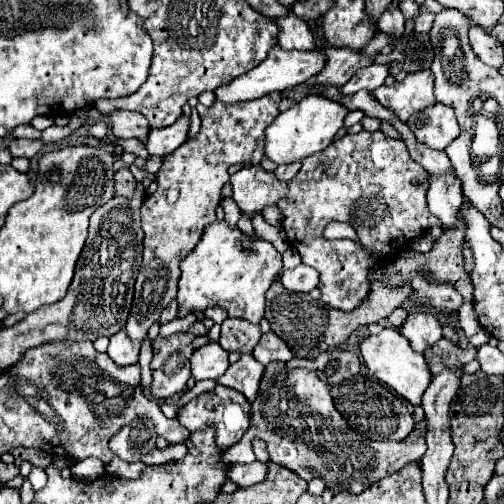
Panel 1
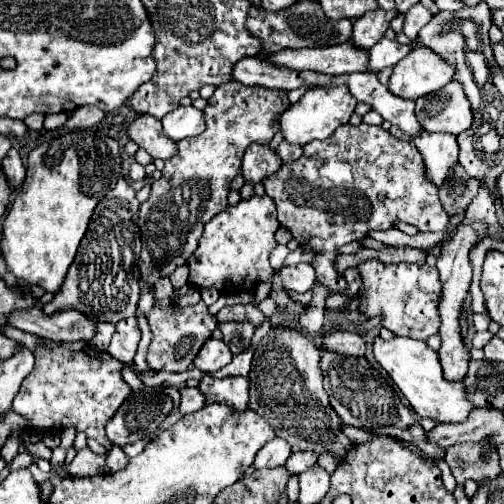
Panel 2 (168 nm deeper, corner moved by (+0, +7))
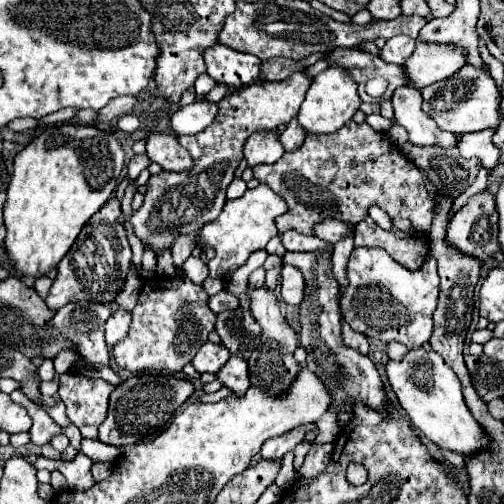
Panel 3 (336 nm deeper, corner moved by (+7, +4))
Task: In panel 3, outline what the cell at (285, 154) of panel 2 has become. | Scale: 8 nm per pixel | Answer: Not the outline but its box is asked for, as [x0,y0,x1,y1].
[280,117,306,151]

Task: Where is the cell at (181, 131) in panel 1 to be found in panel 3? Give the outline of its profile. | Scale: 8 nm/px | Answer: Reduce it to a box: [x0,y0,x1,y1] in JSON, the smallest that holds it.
[170,101,216,135]

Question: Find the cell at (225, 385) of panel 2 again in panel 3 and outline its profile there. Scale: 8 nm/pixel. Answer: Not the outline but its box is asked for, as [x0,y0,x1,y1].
[216,355,250,395]

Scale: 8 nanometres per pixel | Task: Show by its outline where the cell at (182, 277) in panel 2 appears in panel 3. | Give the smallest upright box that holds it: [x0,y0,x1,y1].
[172,231,198,265]

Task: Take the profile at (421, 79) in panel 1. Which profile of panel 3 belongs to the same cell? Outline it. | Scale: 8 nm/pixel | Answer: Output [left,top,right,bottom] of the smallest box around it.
[404,41,466,89]

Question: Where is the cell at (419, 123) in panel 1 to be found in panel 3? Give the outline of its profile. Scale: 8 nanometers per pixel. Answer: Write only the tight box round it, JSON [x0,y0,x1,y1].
[422,63,502,135]

